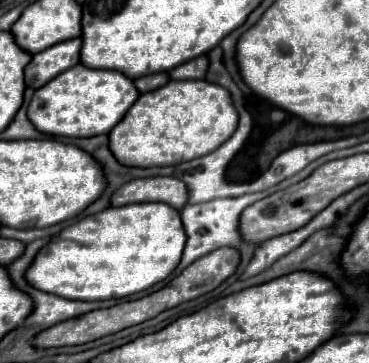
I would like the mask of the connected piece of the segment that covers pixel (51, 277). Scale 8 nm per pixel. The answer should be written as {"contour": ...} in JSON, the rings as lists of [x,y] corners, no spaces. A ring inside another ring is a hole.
{"contour":[[[150,202],[150,204],[126,204],[120,208],[106,208],[98,214],[86,216],[66,226],[60,234],[56,234],[44,248],[40,248],[38,256],[32,260],[32,266],[28,266],[28,270],[24,272],[24,278],[28,278],[28,284],[36,286],[36,290],[44,290],[48,294],[72,300],[92,302],[92,300],[126,298],[168,278],[182,258],[184,242],[186,234],[180,220],[180,212],[174,210],[172,206],[164,206],[162,202]]]}

